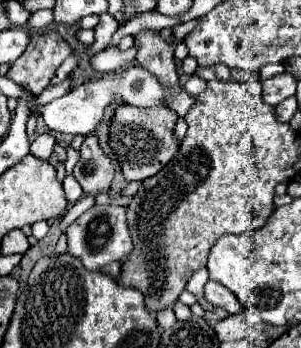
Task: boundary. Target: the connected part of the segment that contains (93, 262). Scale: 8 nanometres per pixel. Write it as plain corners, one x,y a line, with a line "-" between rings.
93,206
83,216
79,216
67,228
67,254
79,258
85,268
101,270
105,264
113,260
123,260
131,254
133,242
125,222
125,208
123,206

